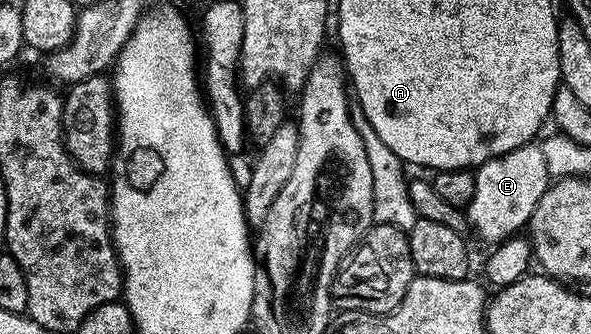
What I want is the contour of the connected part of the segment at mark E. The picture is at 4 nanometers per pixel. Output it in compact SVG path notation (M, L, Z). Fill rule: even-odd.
M532 143L530 145L522 145L513 151L509 151L500 157L494 157L478 166L474 170L475 182L477 183L477 191L473 191L473 203L469 203L465 210L467 219L472 230L479 232L479 237L483 241L488 241L488 246L494 247L500 241L506 241L508 237L516 236L520 232L519 229L530 222L533 211L537 207L537 203L541 199L541 195L547 189L552 175L546 167L545 151L542 144Z

